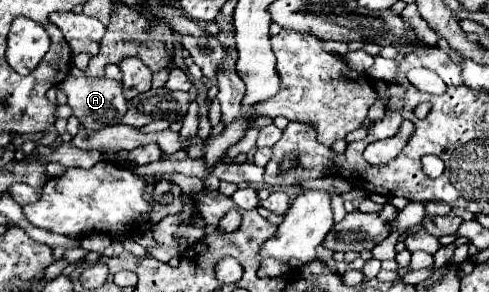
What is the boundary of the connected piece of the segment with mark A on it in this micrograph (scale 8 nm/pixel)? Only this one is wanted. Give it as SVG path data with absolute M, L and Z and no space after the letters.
M68 75L58 87L64 89L64 93L68 95L68 105L72 107L72 115L86 129L92 129L92 131L100 131L104 127L118 125L122 115L128 109L126 99L122 95L120 81L114 81L108 77L72 77L72 75Z

